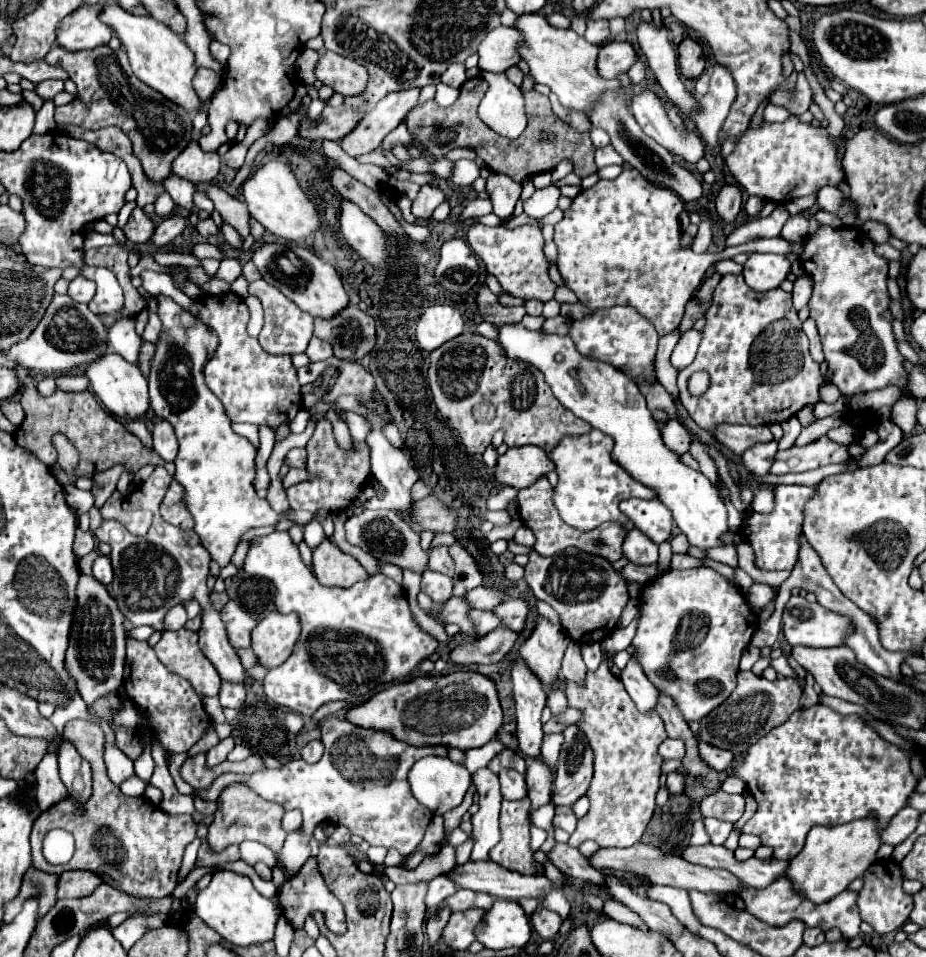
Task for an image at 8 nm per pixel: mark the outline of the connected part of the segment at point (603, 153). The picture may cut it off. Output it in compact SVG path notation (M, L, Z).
M609 144L609 146L603 146L595 152L595 164L597 168L603 168L603 166L609 166L609 164L623 164L623 158L615 152L615 148Z

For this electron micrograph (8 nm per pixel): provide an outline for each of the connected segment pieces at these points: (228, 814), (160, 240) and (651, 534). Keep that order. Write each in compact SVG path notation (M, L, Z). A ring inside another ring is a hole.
M229 784L227 788L221 790L219 798L217 798L217 812L213 814L213 822L209 826L209 834L207 834L207 844L209 848L219 854L223 852L227 846L231 844L241 844L243 840L257 840L261 844L265 844L267 848L271 848L275 852L275 856L281 854L283 842L287 838L285 828L281 826L281 818L285 814L283 806L263 800L249 790L243 784Z
M173 214L169 218L165 218L161 224L157 224L155 234L153 234L153 244L155 246L167 246L175 236L183 234L183 230L187 228L187 216L181 214Z
M631 498L623 500L619 504L619 510L637 530L647 534L647 538L653 540L655 544L661 544L671 536L671 526L673 526L671 512L659 500Z

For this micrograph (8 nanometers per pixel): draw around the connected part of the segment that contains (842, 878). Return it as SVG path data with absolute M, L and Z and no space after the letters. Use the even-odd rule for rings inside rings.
M865 816L841 826L813 826L807 834L803 850L791 860L787 876L795 882L795 888L801 894L821 904L847 890L855 878L863 876L865 870L877 860L875 854L879 846L879 824L873 816Z

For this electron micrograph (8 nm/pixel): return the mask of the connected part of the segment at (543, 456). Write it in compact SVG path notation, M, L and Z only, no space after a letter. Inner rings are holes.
M521 446L509 448L503 456L499 456L495 478L513 488L527 488L551 470L555 470L555 462L543 448Z

